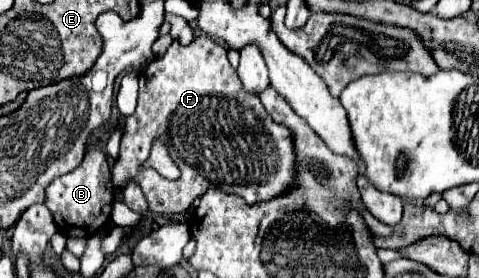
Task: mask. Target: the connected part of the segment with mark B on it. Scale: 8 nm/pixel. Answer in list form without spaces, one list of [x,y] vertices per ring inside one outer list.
[[[89,149],[77,169],[59,179],[53,179],[51,187],[47,189],[45,205],[53,213],[59,231],[69,237],[89,237],[93,231],[107,225],[113,207],[113,181],[107,155],[103,151]]]

